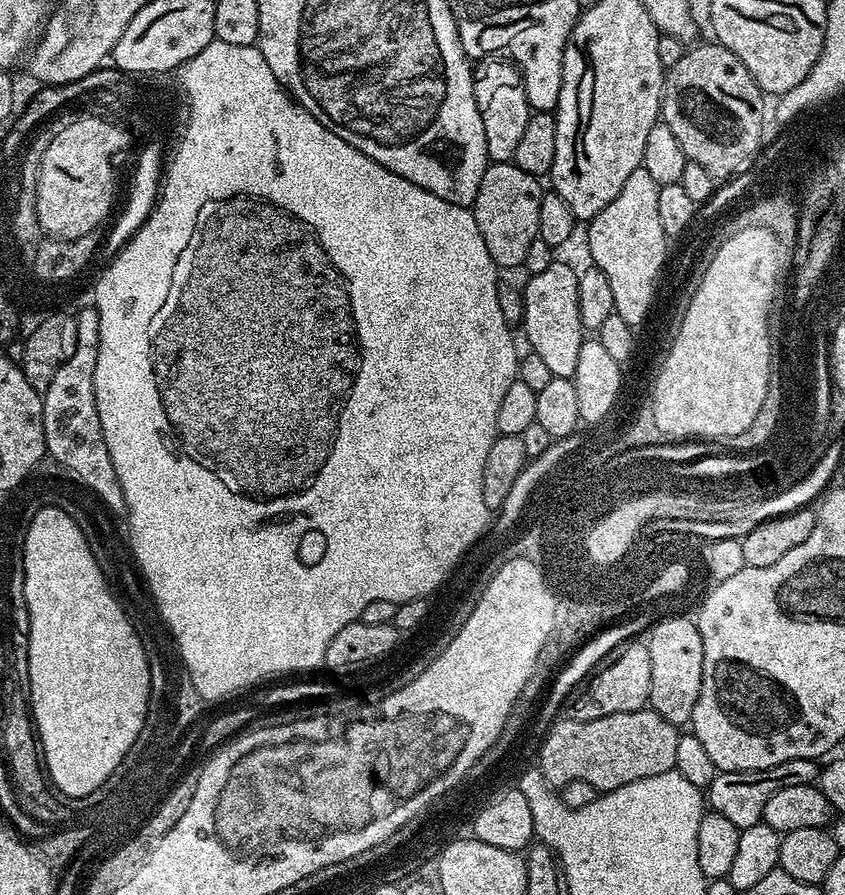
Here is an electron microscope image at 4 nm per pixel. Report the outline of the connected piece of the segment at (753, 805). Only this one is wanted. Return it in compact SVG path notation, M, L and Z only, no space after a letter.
M791 760L761 772L722 772L717 774L712 785L707 788L706 804L711 811L722 814L727 821L743 830L761 823L766 800L775 791L782 790L786 786L815 785L817 780L818 764L816 760Z

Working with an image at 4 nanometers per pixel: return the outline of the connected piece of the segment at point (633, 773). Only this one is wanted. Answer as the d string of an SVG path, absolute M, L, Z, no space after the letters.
M651 707L630 710L630 714L606 714L606 718L593 720L560 718L543 733L538 770L553 786L585 781L600 794L613 792L618 786L626 786L626 782L673 771L681 734L677 725L666 722Z

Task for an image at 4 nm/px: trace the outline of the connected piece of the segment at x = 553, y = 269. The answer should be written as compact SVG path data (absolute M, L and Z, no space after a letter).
M553 262L546 266L546 270L533 272L527 277L528 281L522 285L524 299L524 316L522 328L524 336L528 339L527 347L538 358L546 362L550 374L558 378L570 380L574 374L574 369L578 366L578 350L582 350L582 342L586 339L586 330L582 326L582 318L578 318L578 272L568 264Z

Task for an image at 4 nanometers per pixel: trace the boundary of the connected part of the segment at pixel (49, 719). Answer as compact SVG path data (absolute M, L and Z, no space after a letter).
M42 506L33 516L33 520L25 527L23 540L24 578L22 581L22 595L26 606L28 625L28 681L30 682L30 694L32 695L32 718L36 726L36 734L43 748L43 767L46 769L47 779L64 796L77 798L90 794L102 786L115 768L122 762L124 755L130 750L138 738L139 731L147 720L148 699L151 696L151 674L147 655L143 650L143 642L136 633L125 605L116 601L114 593L108 589L104 576L100 573L100 564L96 561L97 553L87 544L87 538L83 536L82 530L76 524L69 513L64 512L63 507L48 508Z

